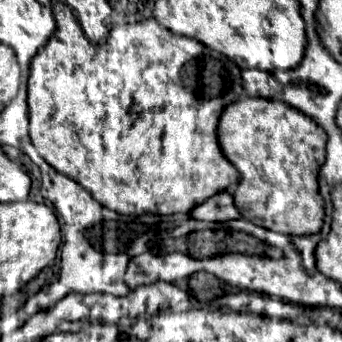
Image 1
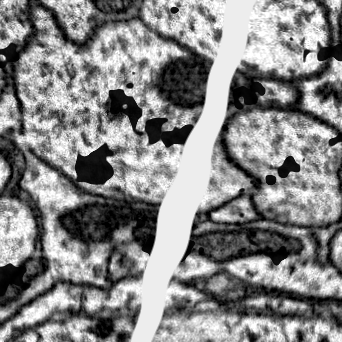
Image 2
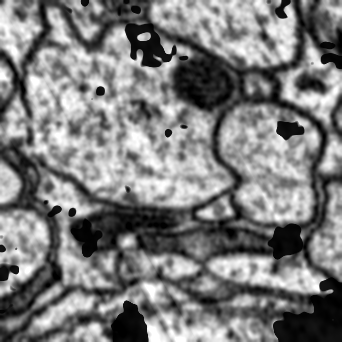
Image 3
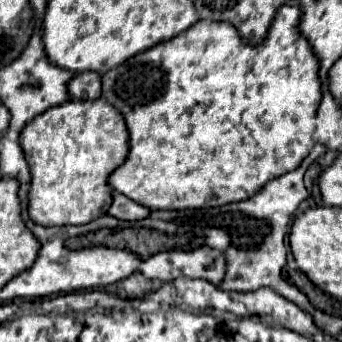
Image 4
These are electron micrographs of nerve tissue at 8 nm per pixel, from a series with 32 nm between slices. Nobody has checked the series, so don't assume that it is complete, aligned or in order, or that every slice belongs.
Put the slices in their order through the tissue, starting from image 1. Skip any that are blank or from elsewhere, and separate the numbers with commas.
1, 2, 3, 4

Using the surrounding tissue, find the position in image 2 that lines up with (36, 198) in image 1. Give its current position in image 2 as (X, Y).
(13, 191)

